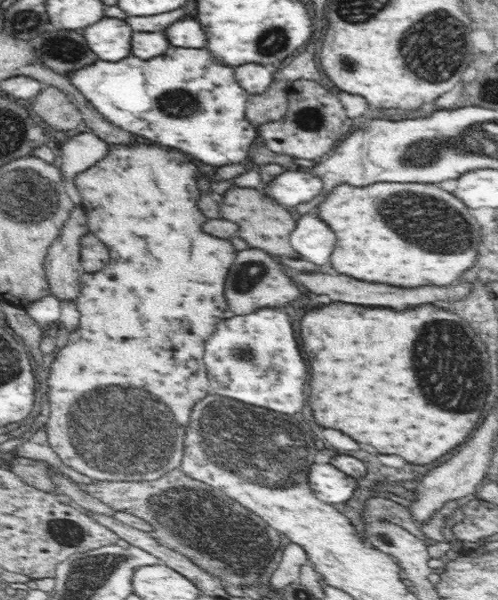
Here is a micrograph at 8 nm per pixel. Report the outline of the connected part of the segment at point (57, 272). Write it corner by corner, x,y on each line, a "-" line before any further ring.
77,205
66,220
60,236
47,251
45,274
50,294
60,300
75,300
79,295
79,284
84,273
80,263
81,239
89,232
86,226
87,211

